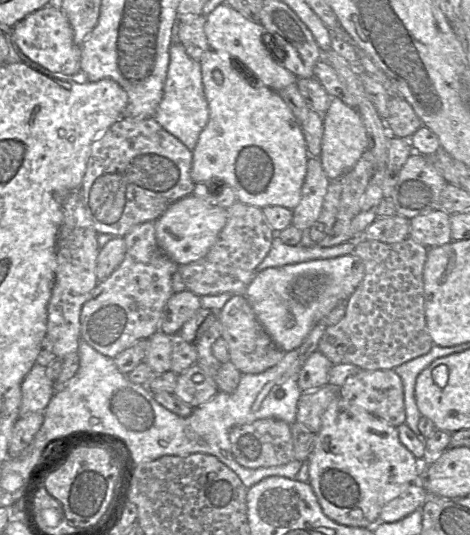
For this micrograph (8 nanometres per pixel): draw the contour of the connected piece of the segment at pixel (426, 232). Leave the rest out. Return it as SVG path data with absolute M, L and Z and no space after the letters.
M434 209L410 219L409 236L426 248L451 242L450 215L442 209Z

